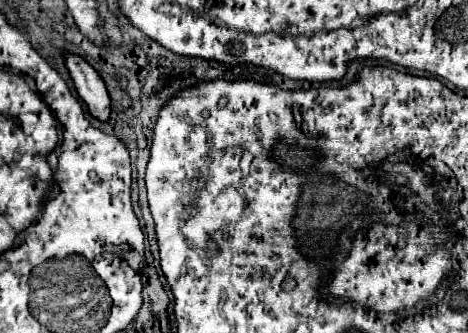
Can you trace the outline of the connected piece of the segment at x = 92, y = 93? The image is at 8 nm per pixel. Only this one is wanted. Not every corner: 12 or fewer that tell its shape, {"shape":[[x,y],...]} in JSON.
{"shape":[[66,56],[74,88],[90,116],[108,122],[104,80],[84,58]]}

